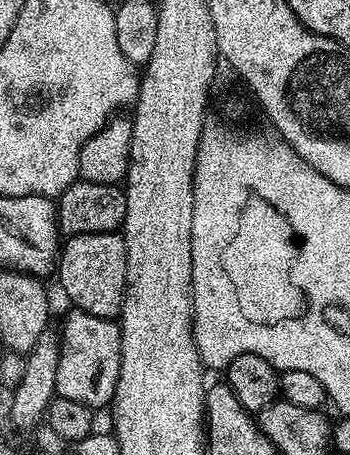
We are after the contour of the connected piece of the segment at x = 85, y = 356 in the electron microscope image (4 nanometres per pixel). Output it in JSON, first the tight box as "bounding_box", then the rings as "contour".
{"bounding_box":[56,311,122,409],"contour":[[[71,311],[66,325],[61,325],[62,353],[60,354],[60,366],[56,366],[57,395],[64,398],[72,398],[72,402],[84,402],[89,408],[101,409],[101,404],[109,405],[114,399],[116,382],[120,374],[120,362],[122,361],[122,329],[114,320],[96,318],[87,312]]]}

